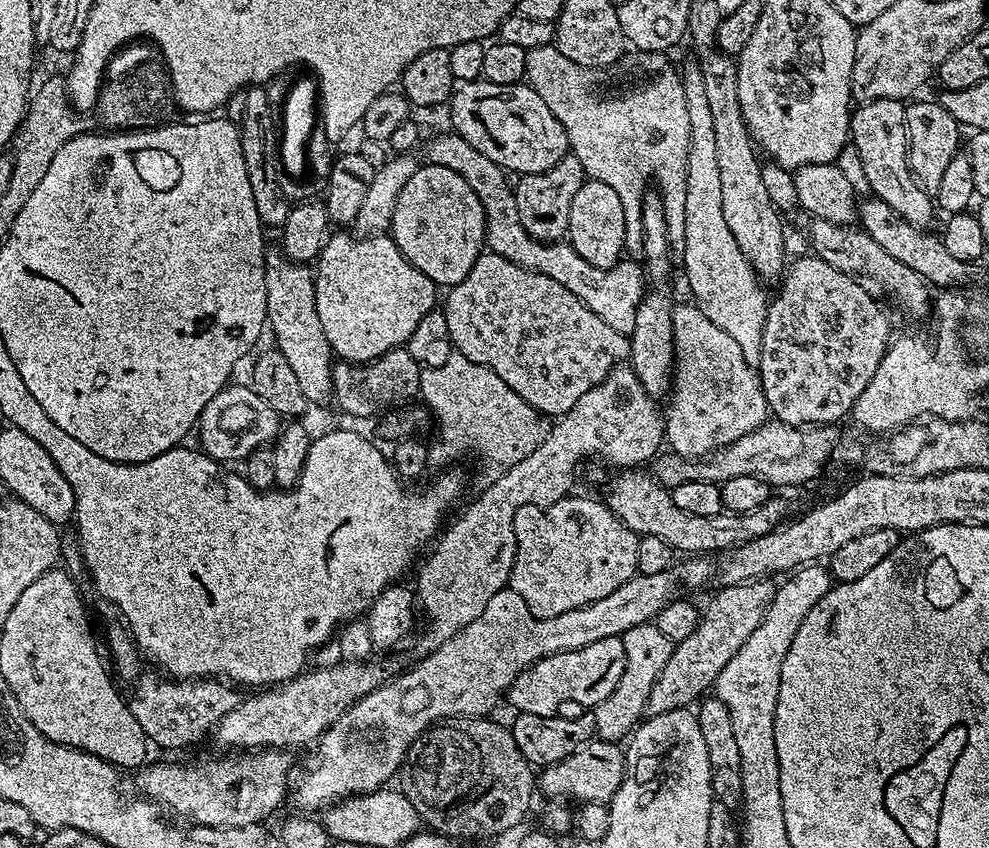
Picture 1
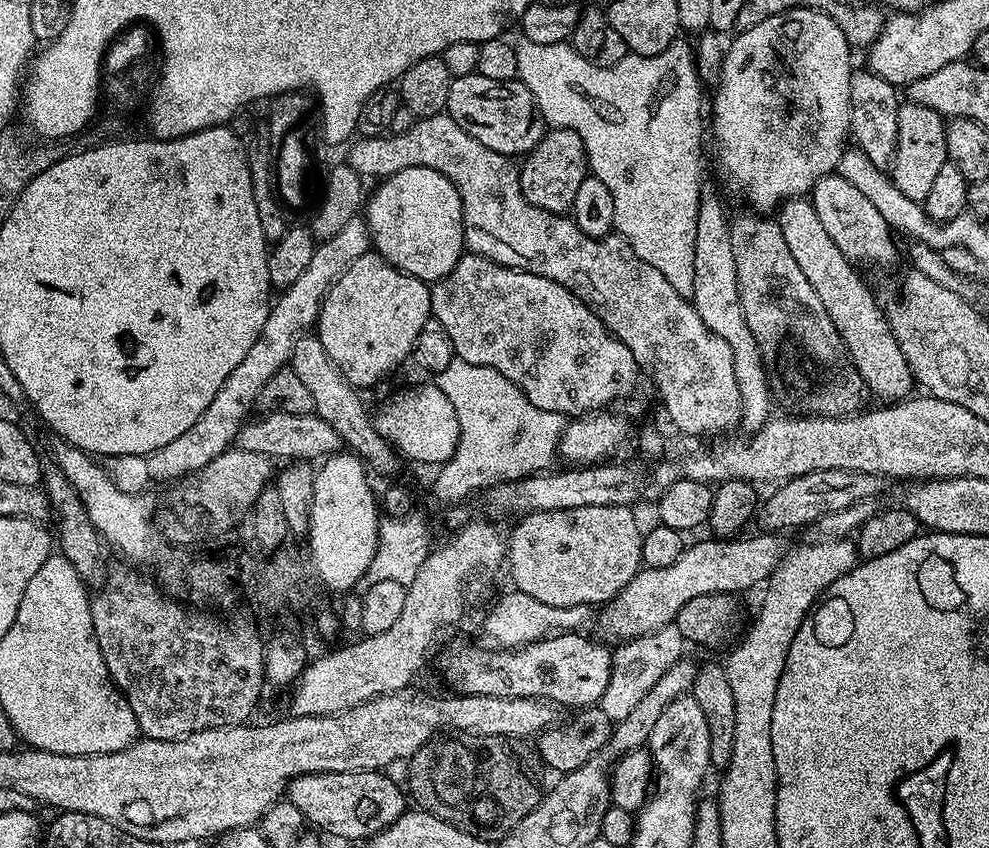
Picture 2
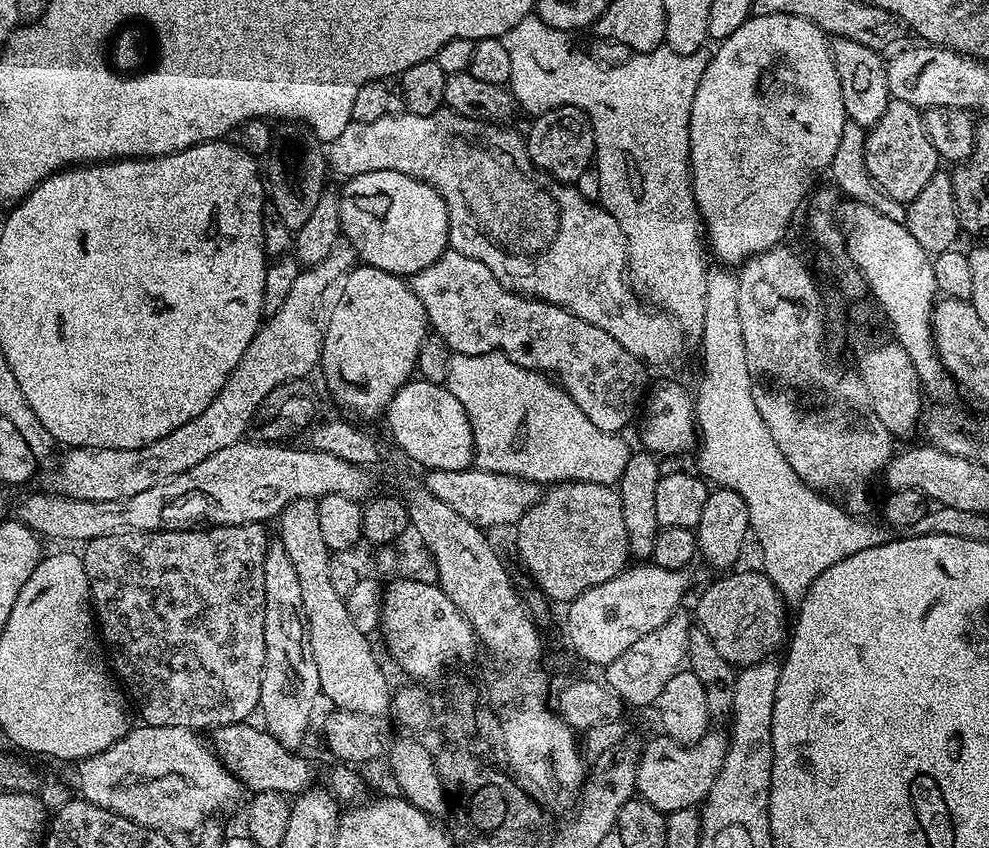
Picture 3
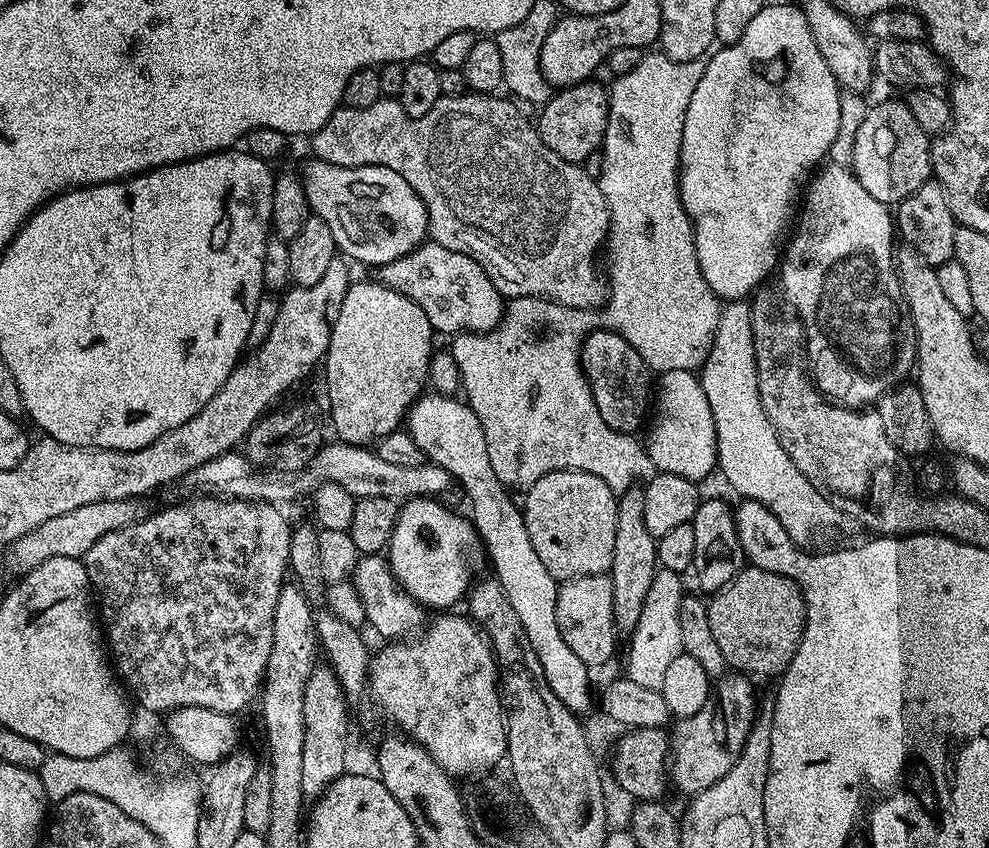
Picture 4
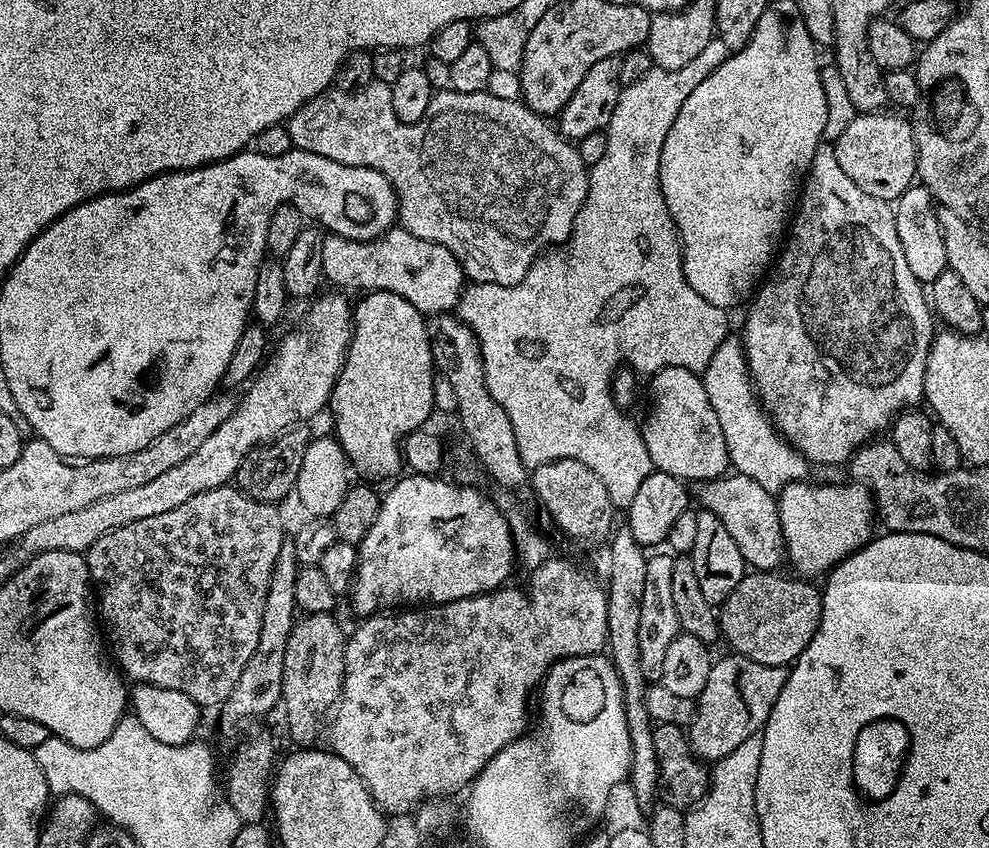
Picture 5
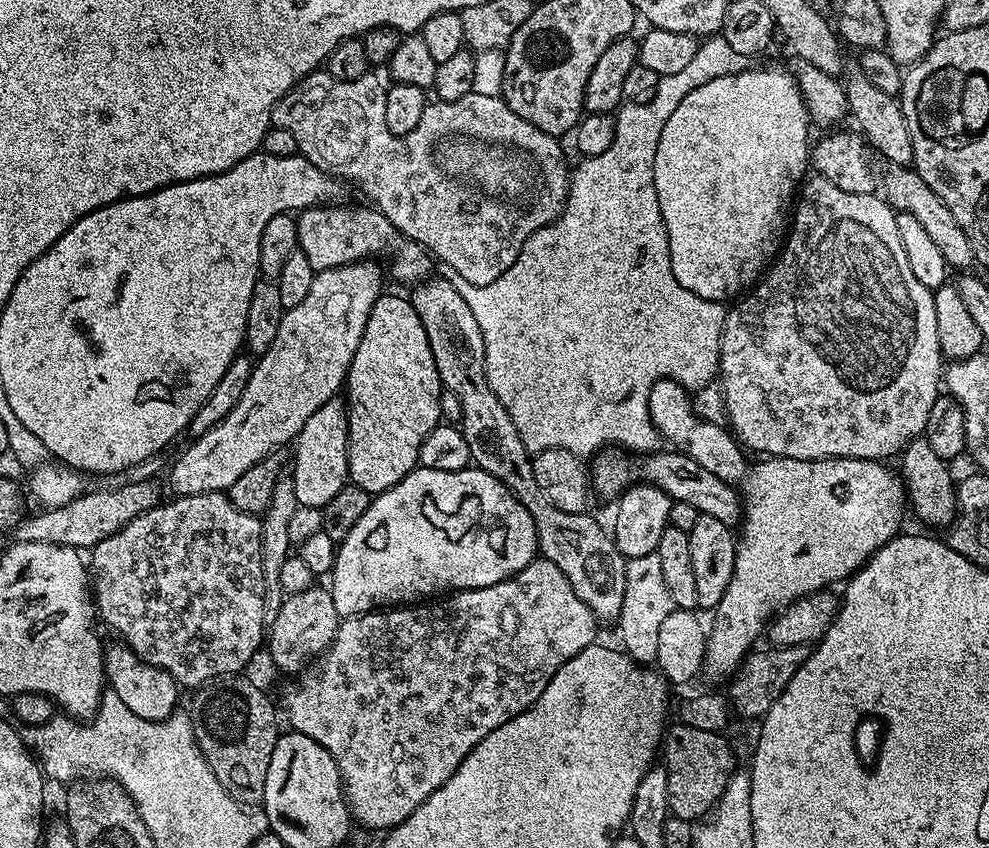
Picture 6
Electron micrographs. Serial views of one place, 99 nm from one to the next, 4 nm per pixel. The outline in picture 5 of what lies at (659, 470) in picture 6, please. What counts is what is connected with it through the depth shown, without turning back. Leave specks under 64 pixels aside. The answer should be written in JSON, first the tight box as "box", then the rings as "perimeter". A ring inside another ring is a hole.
{"box":[694,471,785,572],"perimeter":[[[737,471],[735,474],[719,476],[717,480],[703,481],[697,488],[700,489],[694,492],[694,496],[700,499],[699,507],[705,512],[712,512],[714,518],[726,526],[738,550],[742,550],[745,565],[762,572],[771,572],[779,569],[780,563],[785,563],[784,531],[780,525],[778,500],[766,490],[766,486]]]}

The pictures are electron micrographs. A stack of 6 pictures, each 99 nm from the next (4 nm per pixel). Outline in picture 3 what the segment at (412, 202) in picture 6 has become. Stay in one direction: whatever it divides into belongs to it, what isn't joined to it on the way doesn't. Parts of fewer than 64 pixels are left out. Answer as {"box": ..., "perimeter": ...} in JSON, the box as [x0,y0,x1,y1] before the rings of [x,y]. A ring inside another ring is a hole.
{"box":[326,107,685,365],"perimeter":[[[448,107],[440,108],[434,114],[419,116],[404,112],[400,116],[386,115],[377,118],[374,122],[358,122],[353,120],[338,134],[338,138],[327,141],[326,164],[329,169],[332,168],[340,175],[340,178],[366,174],[374,170],[394,170],[398,174],[406,174],[415,180],[426,182],[446,202],[446,214],[448,215],[448,248],[458,254],[466,254],[466,258],[478,258],[502,286],[506,286],[511,292],[519,292],[521,296],[530,296],[534,300],[544,300],[547,304],[557,304],[559,308],[565,308],[570,314],[582,318],[582,322],[590,322],[590,326],[598,326],[598,330],[606,330],[610,338],[618,338],[634,358],[643,360],[645,365],[668,364],[671,360],[676,360],[680,356],[680,351],[684,348],[685,329],[679,320],[671,312],[663,310],[653,311],[651,307],[634,291],[631,283],[626,279],[628,270],[628,243],[626,234],[622,234],[622,226],[618,226],[615,218],[606,211],[599,203],[587,200],[578,189],[571,183],[563,180],[556,180],[547,172],[540,171],[536,163],[530,158],[528,145],[525,137],[516,132],[511,132],[508,128],[499,128],[501,126],[496,122],[489,122],[487,119],[476,119],[472,116],[464,116],[461,113],[453,112]]]}

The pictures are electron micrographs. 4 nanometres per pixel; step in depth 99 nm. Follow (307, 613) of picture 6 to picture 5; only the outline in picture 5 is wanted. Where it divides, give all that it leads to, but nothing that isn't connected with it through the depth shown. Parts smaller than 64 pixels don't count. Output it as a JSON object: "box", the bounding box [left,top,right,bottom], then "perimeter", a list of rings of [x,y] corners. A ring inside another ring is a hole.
{"box":[282,612,346,746],"perimeter":[[[326,612],[304,614],[292,625],[290,640],[286,642],[286,666],[282,670],[282,709],[288,715],[288,732],[292,735],[293,745],[312,746],[321,739],[325,727],[324,715],[337,707],[344,691],[344,645],[346,632],[340,629],[335,615]]]}

